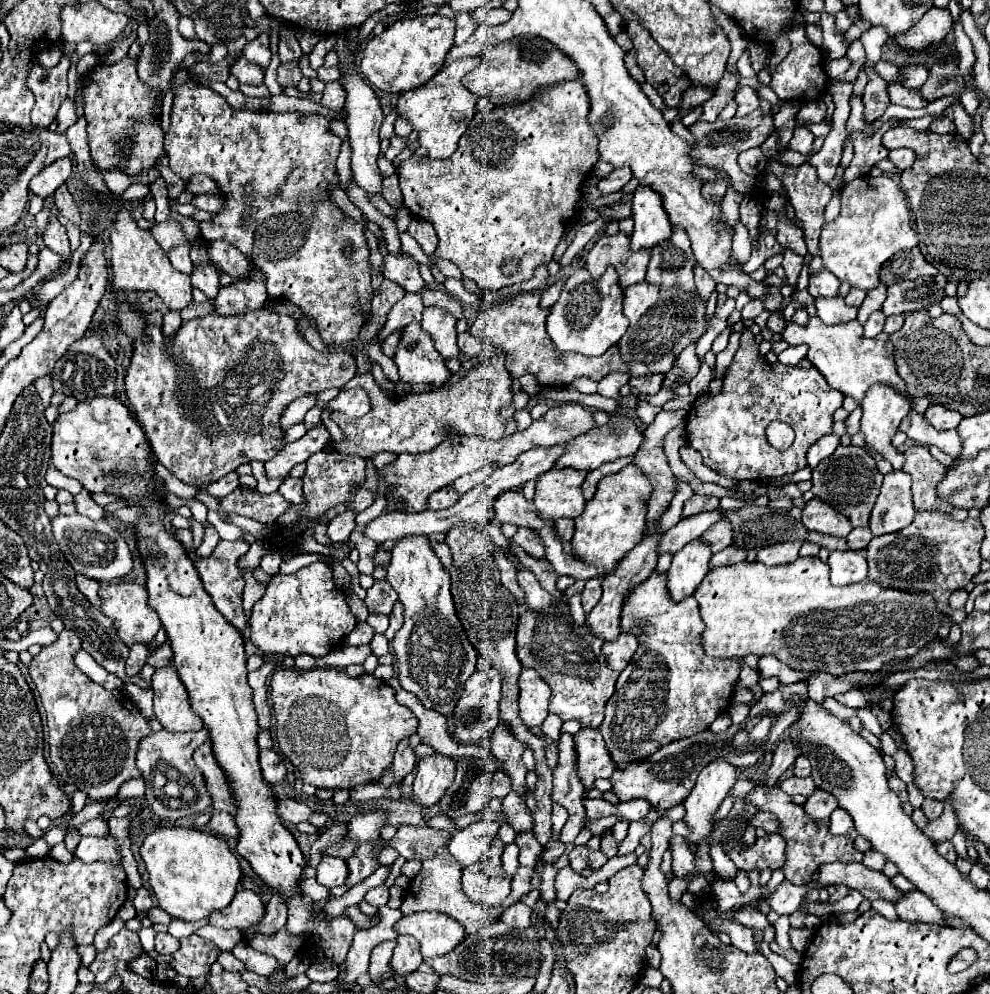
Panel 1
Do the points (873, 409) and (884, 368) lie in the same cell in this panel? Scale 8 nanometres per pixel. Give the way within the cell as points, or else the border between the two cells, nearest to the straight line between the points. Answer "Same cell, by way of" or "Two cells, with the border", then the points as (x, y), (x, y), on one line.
Two cells, with the border (860, 406), (868, 389), (871, 389), (871, 386), (875, 384), (884, 384), (892, 387), (892, 389), (904, 394), (909, 399), (909, 402), (912, 403)

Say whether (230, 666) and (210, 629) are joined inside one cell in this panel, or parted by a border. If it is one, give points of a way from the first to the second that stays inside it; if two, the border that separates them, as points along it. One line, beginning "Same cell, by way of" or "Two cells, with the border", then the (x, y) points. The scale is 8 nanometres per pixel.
Same cell, by way of (214, 648)

